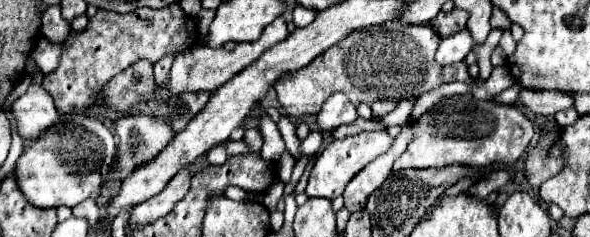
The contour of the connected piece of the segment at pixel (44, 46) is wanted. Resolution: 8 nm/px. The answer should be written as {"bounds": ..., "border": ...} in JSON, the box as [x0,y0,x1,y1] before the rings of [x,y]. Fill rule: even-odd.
{"bounds":[31,37,63,73],"border":[[[39,37],[35,47],[33,47],[33,51],[31,51],[31,59],[39,65],[39,69],[43,73],[51,73],[51,71],[55,71],[57,63],[59,63],[61,49],[63,49],[61,45],[53,45],[47,39]]]}

